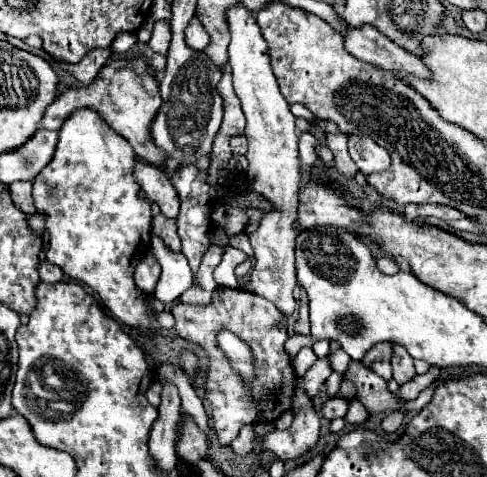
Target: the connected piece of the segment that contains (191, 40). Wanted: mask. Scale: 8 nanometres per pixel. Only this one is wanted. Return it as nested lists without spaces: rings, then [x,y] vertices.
[[[195,18],[187,26],[185,36],[187,36],[187,46],[195,48],[195,50],[203,50],[207,46],[207,42],[209,42],[209,36],[207,36],[203,24],[199,24],[199,20],[195,20]]]

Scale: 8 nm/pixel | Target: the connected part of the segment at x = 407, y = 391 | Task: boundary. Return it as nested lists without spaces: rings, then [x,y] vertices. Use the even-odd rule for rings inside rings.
[[[431,368],[427,374],[423,374],[423,376],[415,376],[411,382],[399,386],[399,390],[397,390],[395,396],[401,398],[401,400],[413,400],[413,398],[419,396],[419,392],[421,392],[423,388],[431,386],[431,382],[435,382],[437,376],[439,376],[439,372],[437,372],[435,368]]]

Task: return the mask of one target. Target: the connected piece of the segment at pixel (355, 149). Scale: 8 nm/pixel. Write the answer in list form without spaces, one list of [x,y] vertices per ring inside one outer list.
[[[349,134],[349,156],[365,176],[371,172],[383,172],[391,166],[387,150],[375,144],[369,136]]]

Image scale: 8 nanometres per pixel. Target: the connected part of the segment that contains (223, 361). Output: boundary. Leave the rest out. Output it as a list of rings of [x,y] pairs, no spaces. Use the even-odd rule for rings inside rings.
[[[223,290],[213,292],[211,304],[207,306],[191,306],[181,302],[173,306],[171,312],[177,320],[177,334],[205,348],[205,354],[209,358],[209,364],[205,368],[205,390],[213,410],[213,430],[221,446],[229,446],[245,424],[255,424],[255,420],[275,422],[283,412],[291,408],[297,374],[293,370],[291,356],[283,348],[285,340],[289,338],[289,328],[285,316],[275,308],[275,304],[263,300],[253,292]],[[221,330],[233,332],[251,348],[251,352],[255,354],[255,380],[247,382],[243,380],[243,376],[239,376],[239,372],[235,372],[235,368],[231,368],[227,356],[223,356],[223,350],[215,344],[215,336]]]

